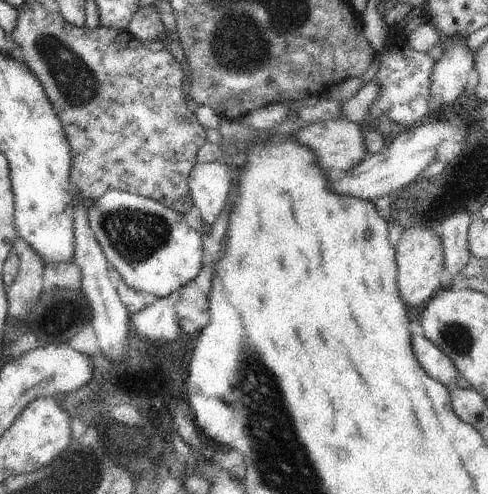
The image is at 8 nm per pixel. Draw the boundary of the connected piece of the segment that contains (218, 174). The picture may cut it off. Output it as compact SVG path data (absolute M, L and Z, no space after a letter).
M218 161L197 163L188 178L189 193L193 205L200 210L205 226L213 225L220 216L228 192L230 192L230 171L228 166Z

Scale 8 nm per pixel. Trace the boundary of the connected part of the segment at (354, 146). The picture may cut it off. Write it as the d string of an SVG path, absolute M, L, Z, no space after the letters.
M344 120L316 122L298 132L298 140L308 144L320 158L322 168L348 172L367 156L367 144L360 123Z

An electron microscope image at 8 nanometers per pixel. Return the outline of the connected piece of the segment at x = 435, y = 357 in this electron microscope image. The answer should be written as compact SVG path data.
M414 336L414 352L420 358L422 368L436 378L438 382L450 386L452 382L456 382L459 372L456 365L448 358L442 349L436 348L430 340L426 340L424 336Z

